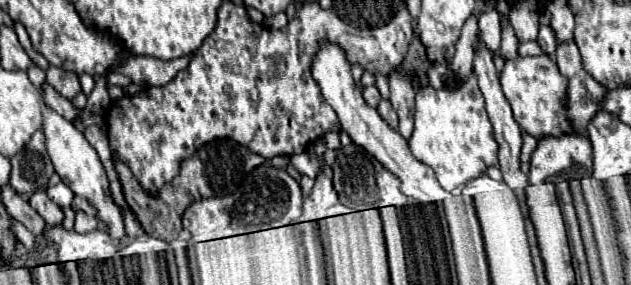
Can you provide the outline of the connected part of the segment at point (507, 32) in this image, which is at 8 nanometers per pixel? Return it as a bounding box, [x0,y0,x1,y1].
[500,27,518,59]

